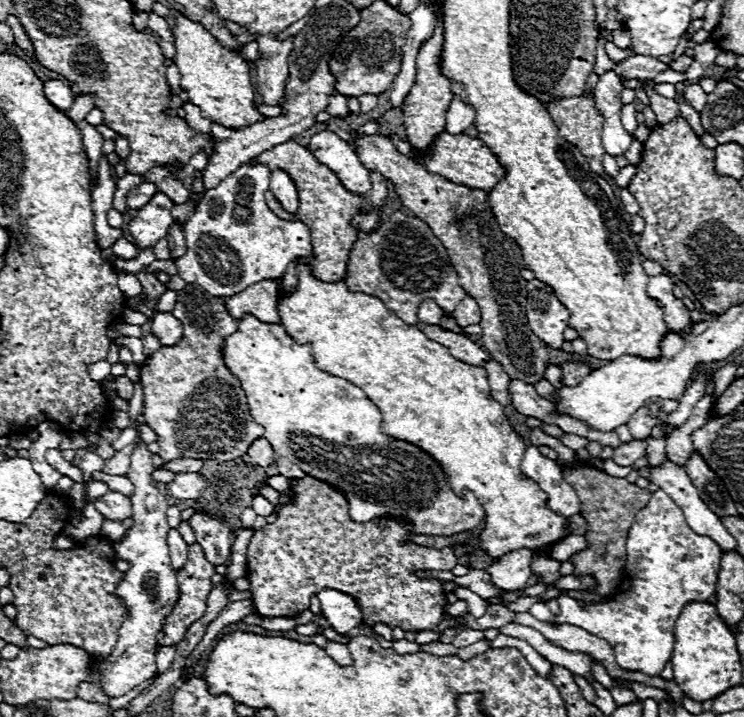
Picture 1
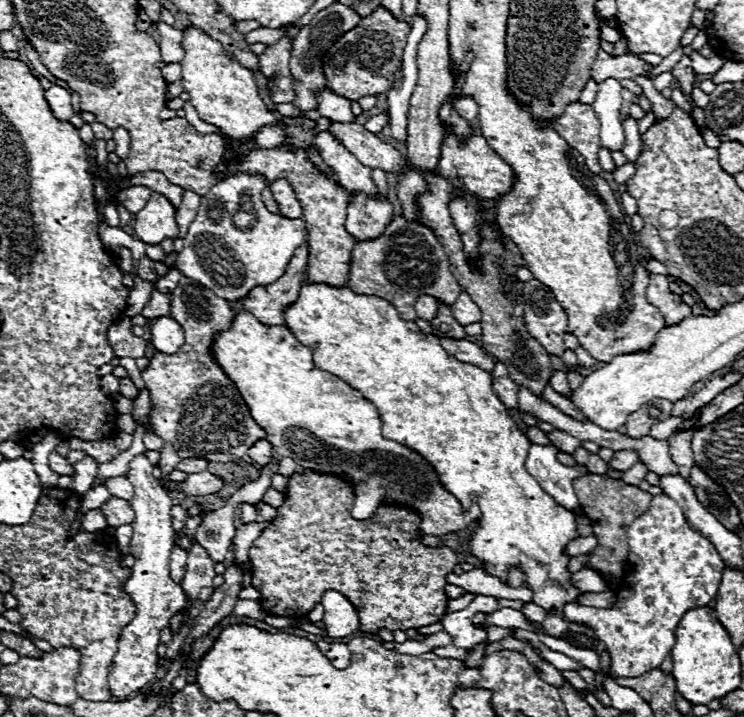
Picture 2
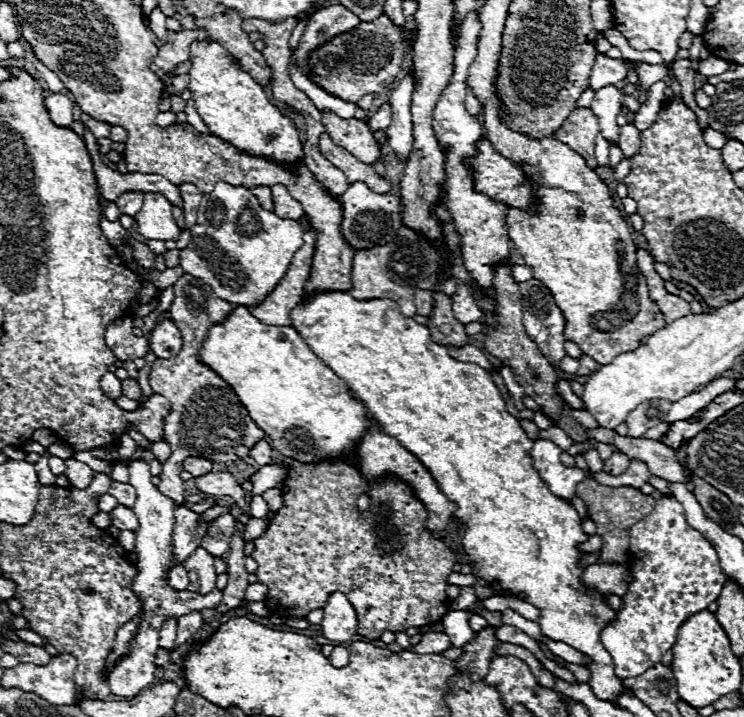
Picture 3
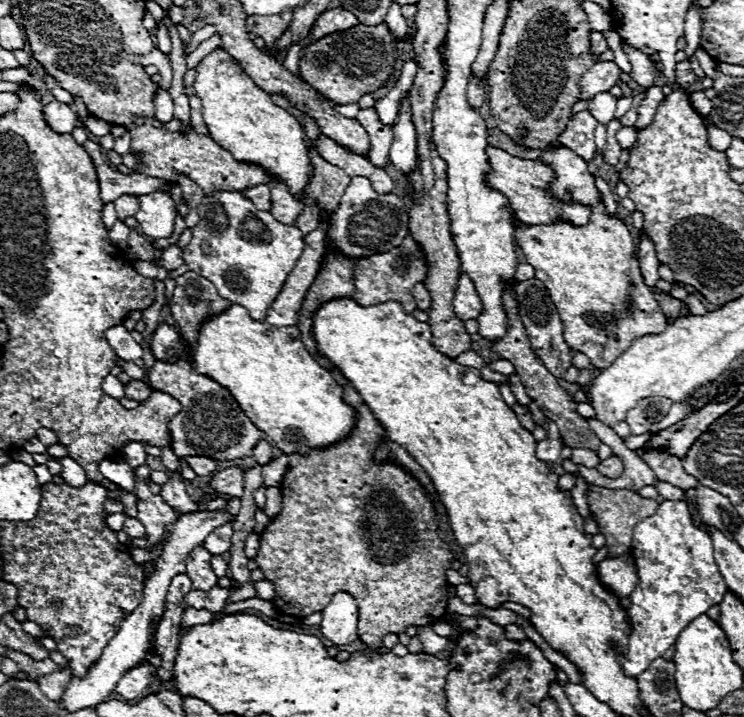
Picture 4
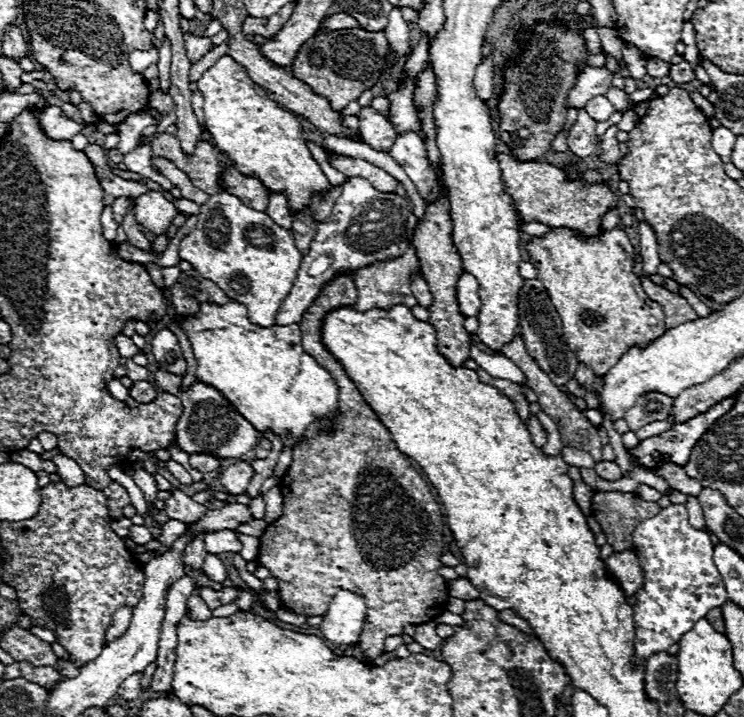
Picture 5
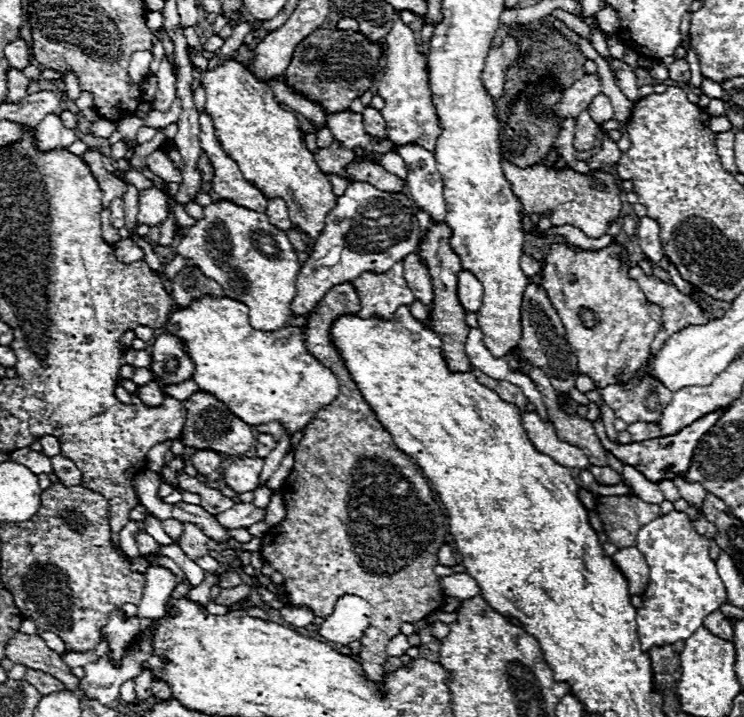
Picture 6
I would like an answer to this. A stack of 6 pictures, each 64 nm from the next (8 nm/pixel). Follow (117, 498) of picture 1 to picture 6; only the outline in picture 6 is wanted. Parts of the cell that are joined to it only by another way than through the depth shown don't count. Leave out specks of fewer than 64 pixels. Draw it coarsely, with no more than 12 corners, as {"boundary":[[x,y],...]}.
{"boundary":[[144,530],[136,532],[140,554],[160,554],[158,544]]}

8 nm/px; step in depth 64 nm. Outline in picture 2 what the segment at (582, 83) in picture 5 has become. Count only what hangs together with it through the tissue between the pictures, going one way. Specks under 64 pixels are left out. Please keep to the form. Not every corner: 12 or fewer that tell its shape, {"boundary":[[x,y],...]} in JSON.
{"boundary":[[602,48],[592,64],[592,78],[646,76],[654,66],[633,55],[614,58]]}

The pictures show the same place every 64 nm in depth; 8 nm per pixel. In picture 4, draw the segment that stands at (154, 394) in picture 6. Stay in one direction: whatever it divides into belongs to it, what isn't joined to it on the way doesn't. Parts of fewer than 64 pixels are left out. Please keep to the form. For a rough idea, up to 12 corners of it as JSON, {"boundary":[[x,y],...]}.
{"boundary":[[140,380],[124,384],[126,398],[142,402],[152,394]]}

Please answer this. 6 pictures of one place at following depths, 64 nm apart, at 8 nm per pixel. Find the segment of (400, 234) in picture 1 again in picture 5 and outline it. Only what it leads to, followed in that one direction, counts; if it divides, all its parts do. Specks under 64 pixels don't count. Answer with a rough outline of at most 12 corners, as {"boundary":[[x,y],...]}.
{"boundary":[[416,248],[354,272],[358,310],[414,308]]}

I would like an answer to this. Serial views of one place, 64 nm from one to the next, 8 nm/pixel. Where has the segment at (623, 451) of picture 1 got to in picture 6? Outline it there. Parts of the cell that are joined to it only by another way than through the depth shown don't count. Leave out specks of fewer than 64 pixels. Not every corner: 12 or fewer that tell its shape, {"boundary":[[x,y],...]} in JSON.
{"boundary":[[592,466],[600,484],[618,484],[622,478],[610,466]]}

